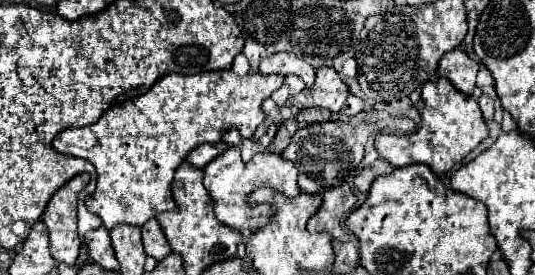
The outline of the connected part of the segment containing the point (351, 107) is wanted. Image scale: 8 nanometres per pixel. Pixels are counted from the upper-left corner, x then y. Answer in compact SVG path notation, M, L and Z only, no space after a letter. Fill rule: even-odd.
M348 95L348 99L346 99L346 103L344 103L340 115L358 115L358 113L362 111L362 107L364 107L364 101L362 101L360 97Z

